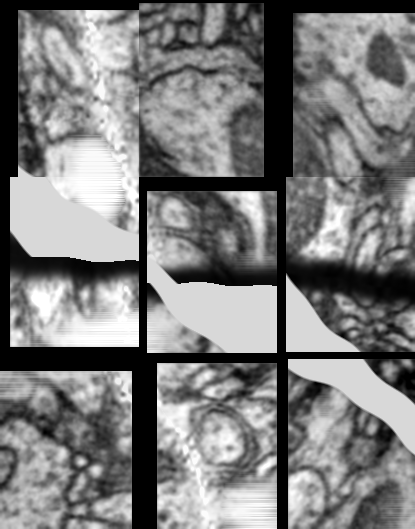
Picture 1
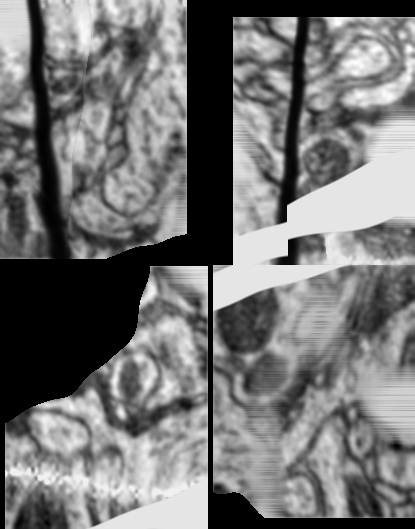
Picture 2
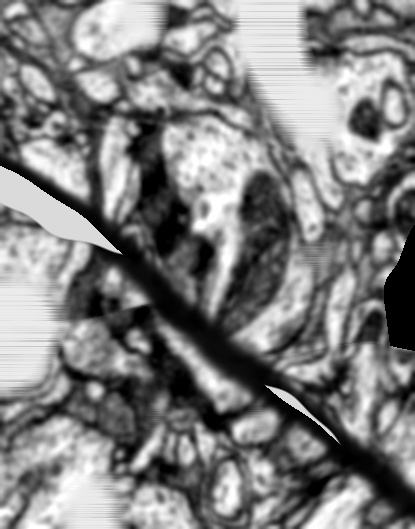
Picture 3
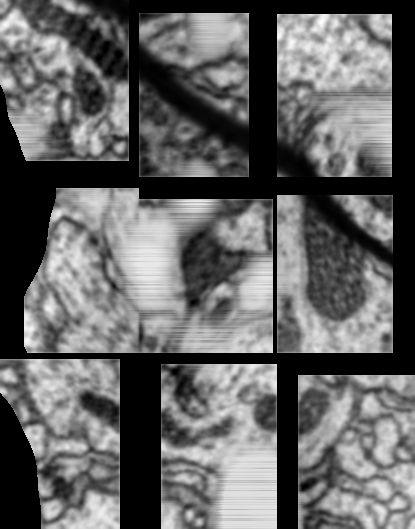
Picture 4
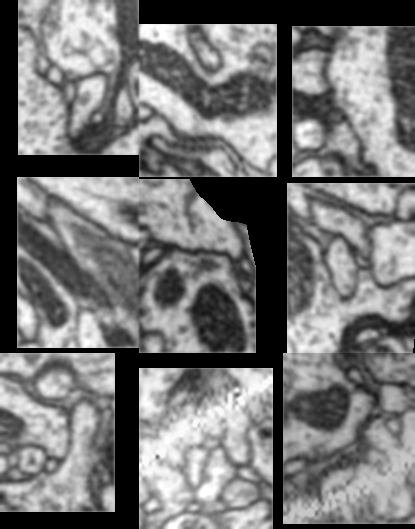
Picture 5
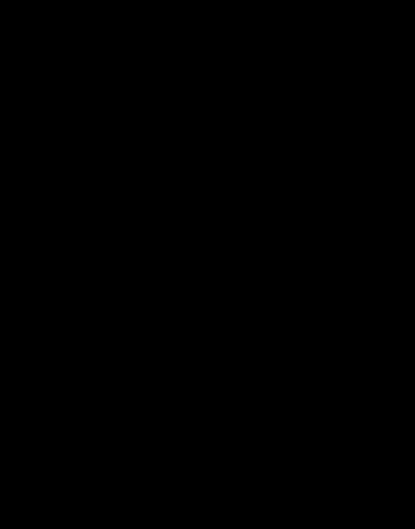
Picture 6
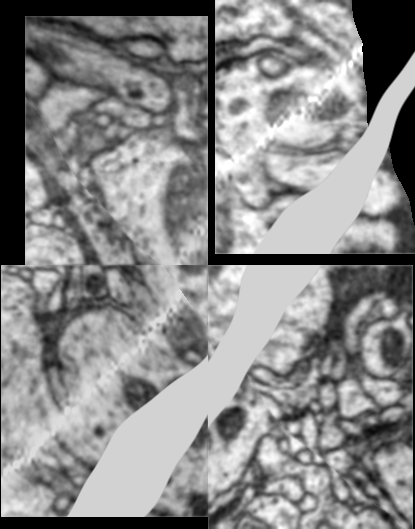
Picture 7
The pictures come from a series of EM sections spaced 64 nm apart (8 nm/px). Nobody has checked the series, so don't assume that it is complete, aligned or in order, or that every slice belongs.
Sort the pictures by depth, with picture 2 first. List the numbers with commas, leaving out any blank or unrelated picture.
2, 5, 4, 7, 1, 3

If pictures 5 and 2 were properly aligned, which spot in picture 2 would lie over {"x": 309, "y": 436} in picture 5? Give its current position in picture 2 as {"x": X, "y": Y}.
{"x": 359, "y": 155}

